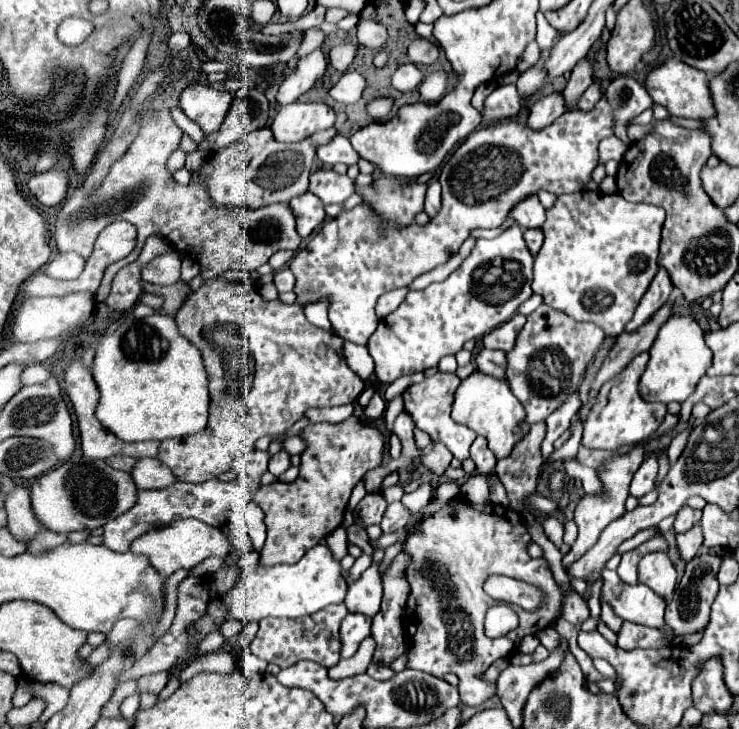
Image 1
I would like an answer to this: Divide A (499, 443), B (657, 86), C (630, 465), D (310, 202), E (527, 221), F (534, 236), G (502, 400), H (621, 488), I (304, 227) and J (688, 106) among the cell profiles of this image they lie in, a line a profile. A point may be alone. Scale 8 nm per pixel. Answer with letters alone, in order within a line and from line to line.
A G
B J
C H
D I
E
F

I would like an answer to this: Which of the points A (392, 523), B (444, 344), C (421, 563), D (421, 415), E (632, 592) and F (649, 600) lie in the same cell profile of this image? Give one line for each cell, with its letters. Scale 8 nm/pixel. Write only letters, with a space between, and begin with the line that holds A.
A
B
C
D
E F

